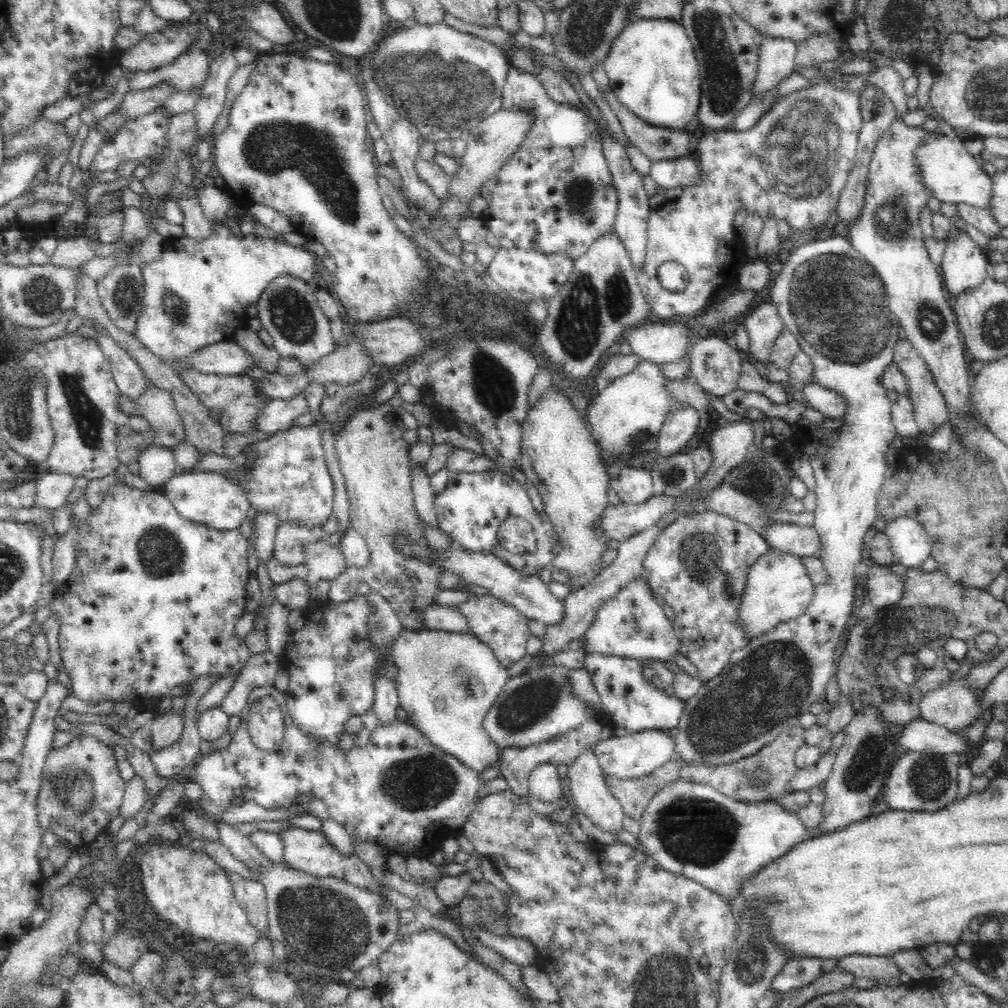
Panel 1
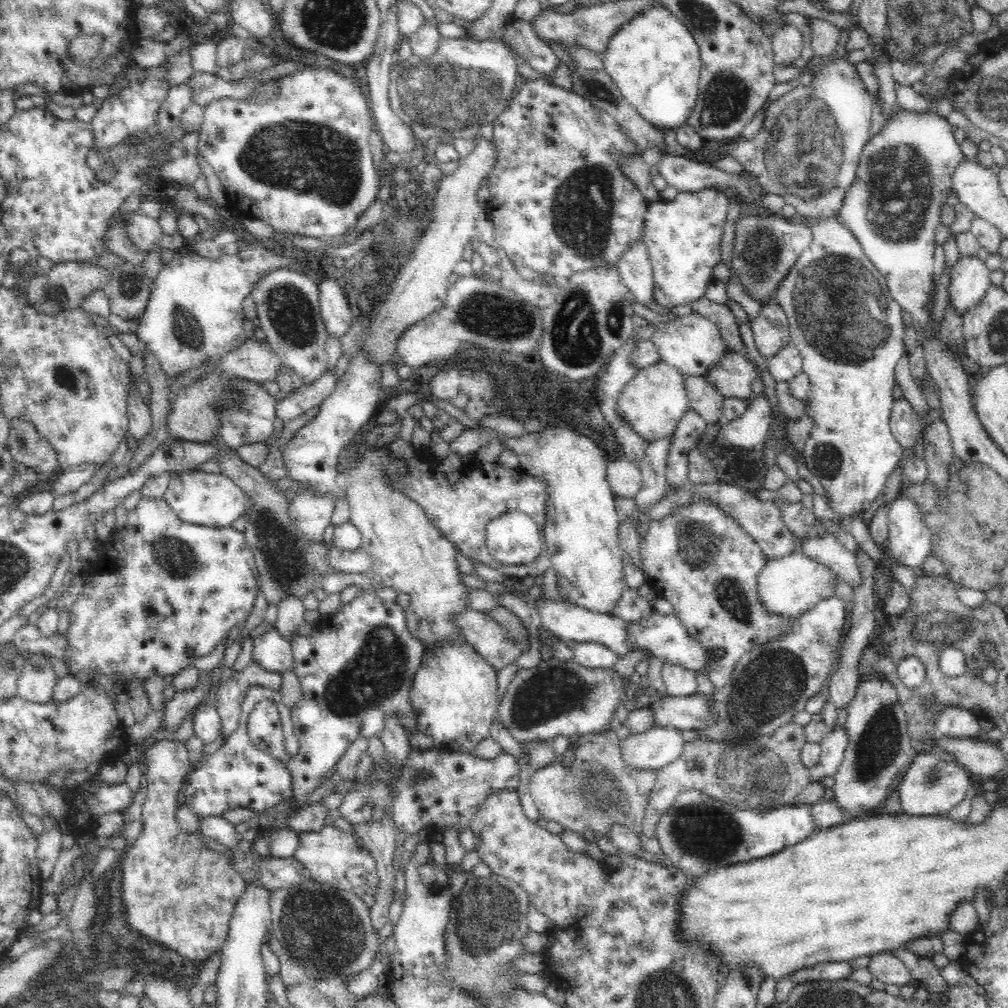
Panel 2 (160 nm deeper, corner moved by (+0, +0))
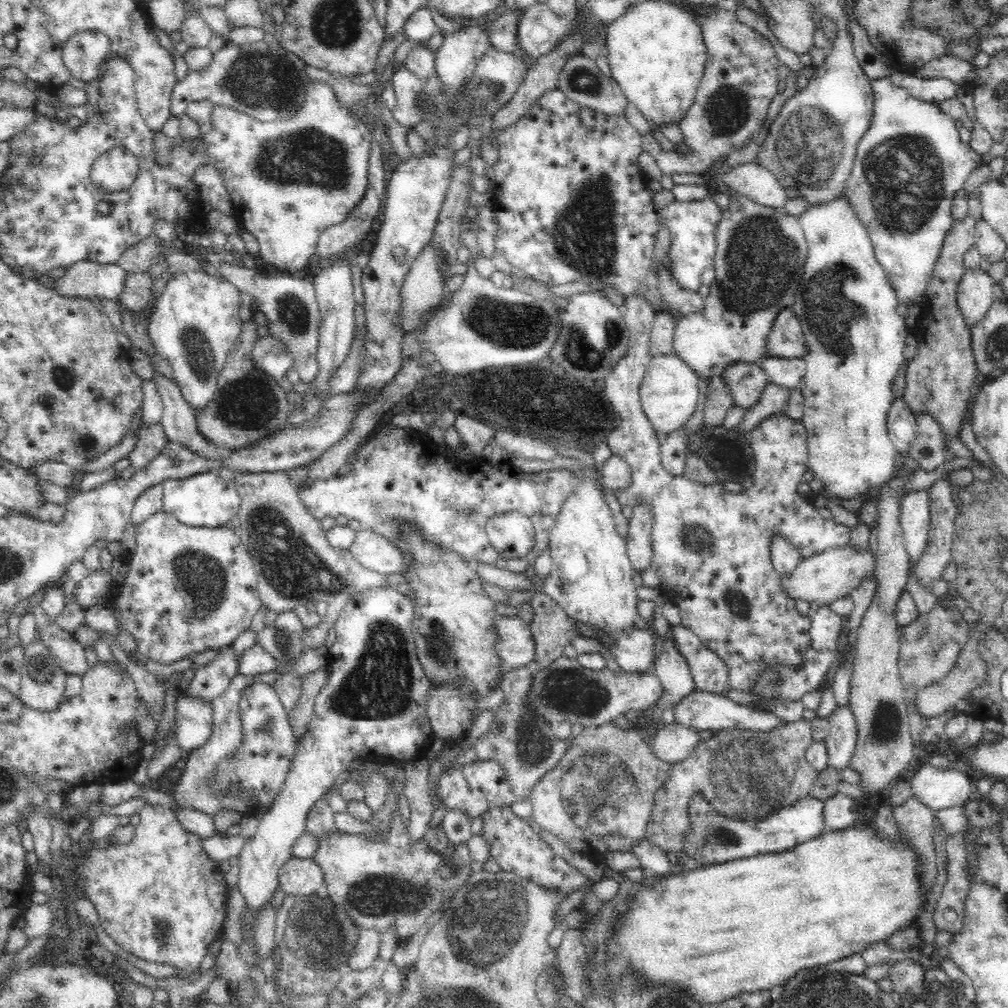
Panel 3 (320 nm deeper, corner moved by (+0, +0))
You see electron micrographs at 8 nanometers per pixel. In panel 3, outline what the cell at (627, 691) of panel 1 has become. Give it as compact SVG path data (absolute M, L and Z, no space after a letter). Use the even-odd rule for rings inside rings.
M695 688L688 696L671 706L674 722L686 728L721 731L724 729L770 730L782 724L782 721L770 711L753 710L748 705L740 705L728 700L720 693L711 693Z

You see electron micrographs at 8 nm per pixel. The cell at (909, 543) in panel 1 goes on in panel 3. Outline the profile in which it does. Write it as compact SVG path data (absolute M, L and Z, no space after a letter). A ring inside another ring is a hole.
M928 490L904 495L898 506L897 519L903 532L903 546L913 568L921 558L929 538L931 516Z

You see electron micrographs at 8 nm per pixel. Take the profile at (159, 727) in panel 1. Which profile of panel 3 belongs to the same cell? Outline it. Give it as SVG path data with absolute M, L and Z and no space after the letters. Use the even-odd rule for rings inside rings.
M233 646L222 650L210 664L202 665L194 672L195 676L183 691L183 695L211 703L228 688L232 677L238 673L238 663Z

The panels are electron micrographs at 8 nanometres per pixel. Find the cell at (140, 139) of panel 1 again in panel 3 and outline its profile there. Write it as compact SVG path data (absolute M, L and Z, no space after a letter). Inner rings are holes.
M264 40L250 46L227 44L216 51L208 68L188 71L184 80L175 84L170 95L171 116L185 114L188 103L209 100L224 103L262 120L282 117L285 119L305 97L308 75L306 64L295 54L280 45L270 45Z

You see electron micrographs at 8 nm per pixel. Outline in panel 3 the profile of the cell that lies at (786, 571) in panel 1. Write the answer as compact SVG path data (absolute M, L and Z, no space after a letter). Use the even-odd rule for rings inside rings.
M844 546L809 557L801 556L789 573L779 575L779 588L783 596L794 602L806 600L809 604L818 604L818 606L833 605L837 600L849 595L859 585L864 575L872 575L871 554L870 549L866 552L854 552L849 546Z

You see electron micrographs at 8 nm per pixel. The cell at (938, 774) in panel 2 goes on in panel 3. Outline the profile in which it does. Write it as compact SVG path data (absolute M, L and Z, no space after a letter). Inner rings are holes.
M922 763L908 781L910 792L919 804L931 812L962 806L976 795L974 779L958 765L935 768Z

